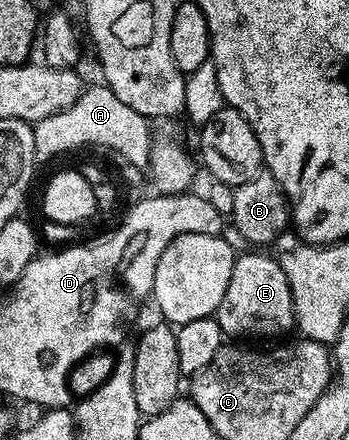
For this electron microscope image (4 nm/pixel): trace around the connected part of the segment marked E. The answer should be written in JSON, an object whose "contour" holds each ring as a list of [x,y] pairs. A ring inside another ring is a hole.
{"contour":[[[251,250],[248,256],[239,254],[235,257],[233,274],[229,278],[229,286],[225,286],[225,298],[221,298],[217,313],[224,337],[279,336],[296,327],[293,294],[289,278],[285,278],[285,270],[281,270],[278,259],[270,260],[255,252],[258,251]]]}

